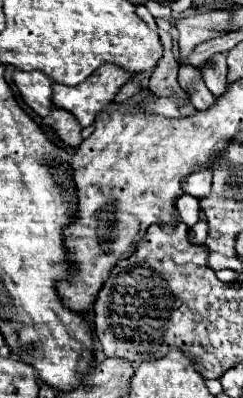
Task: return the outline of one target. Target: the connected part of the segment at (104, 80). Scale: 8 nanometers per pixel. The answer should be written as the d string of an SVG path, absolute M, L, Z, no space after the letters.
M101 65L97 73L89 75L77 87L65 87L53 83L53 107L65 109L75 115L81 127L95 121L95 115L105 109L117 95L117 91L129 81L129 73L121 73L117 65Z

